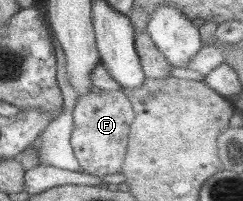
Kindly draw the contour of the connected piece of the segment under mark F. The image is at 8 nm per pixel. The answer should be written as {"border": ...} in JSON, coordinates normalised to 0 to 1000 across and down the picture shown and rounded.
{"border":[[[383,448],[313,488],[292,552],[288,721],[329,831],[366,871],[420,886],[498,861],[531,632],[556,562],[506,448]]]}

